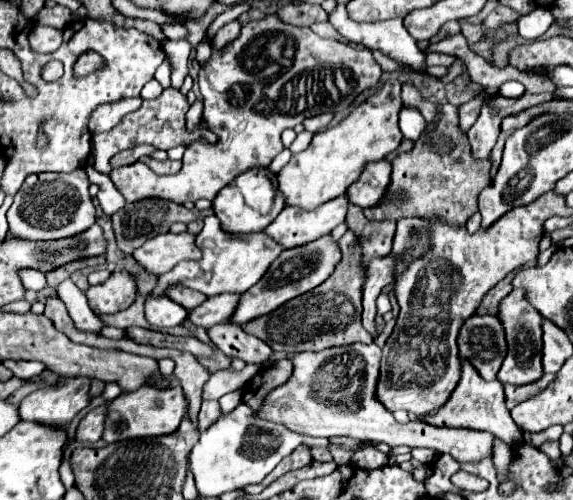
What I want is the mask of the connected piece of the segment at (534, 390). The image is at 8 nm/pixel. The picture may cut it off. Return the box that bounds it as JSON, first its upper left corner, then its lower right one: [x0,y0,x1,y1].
[504,376,554,410]

